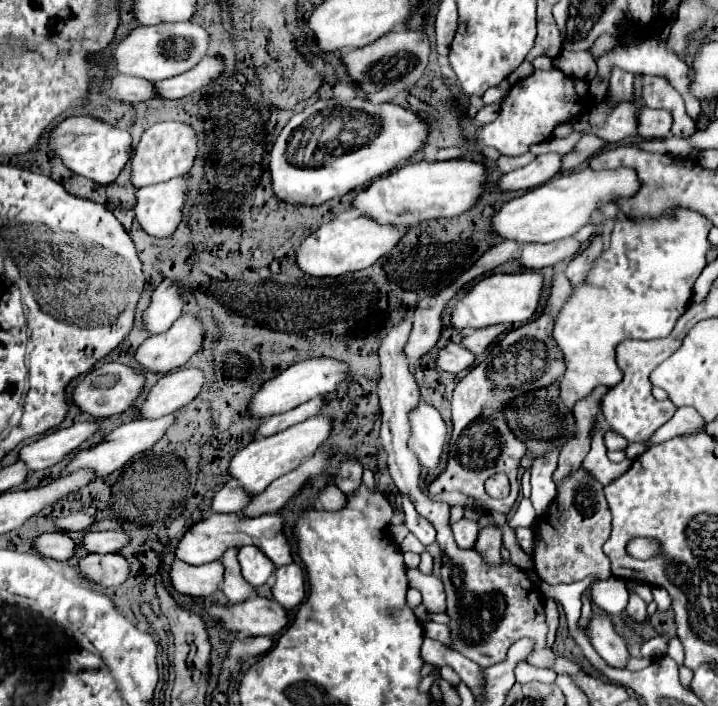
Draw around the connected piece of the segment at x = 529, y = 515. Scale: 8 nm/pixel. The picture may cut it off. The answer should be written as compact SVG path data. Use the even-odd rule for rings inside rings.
M521 498L521 502L519 502L519 506L517 506L513 516L515 516L515 526L531 526L537 514L535 514L535 508L533 508L531 500Z

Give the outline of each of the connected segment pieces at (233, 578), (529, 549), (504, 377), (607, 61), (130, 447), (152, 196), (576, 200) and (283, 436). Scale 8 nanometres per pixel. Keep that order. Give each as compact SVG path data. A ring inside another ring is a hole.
M227 548L225 554L219 558L219 562L225 566L221 590L229 600L239 602L239 600L255 594L255 590L241 576L241 568L239 568L239 562L237 562L237 548Z
M516 528L517 541L520 544L521 548L528 555L533 553L533 544L534 544L534 532L531 528Z
M557 272L553 276L549 298L541 316L507 332L495 346L489 348L489 354L457 382L451 400L453 434L449 440L449 458L445 470L429 484L431 494L439 494L443 490L457 490L477 500L482 510L509 514L519 494L517 468L521 456L525 454L525 444L511 434L505 420L501 418L501 410L505 402L513 400L517 394L557 382L563 374L563 356L559 356L559 348L551 338L551 328L559 306L563 306L563 300L567 300L571 292L573 286L565 278L565 274ZM497 472L505 472L511 482L511 494L503 500L487 498L487 492L483 488L485 480Z
M649 38L649 40L639 40L639 42L633 42L633 44L619 44L613 50L609 50L607 54L603 54L601 58L597 58L597 66L599 66L599 72L597 72L597 76L593 78L593 82L589 86L589 94L593 96L595 104L599 104L605 98L605 86L609 84L609 68L619 66L619 68L623 68L627 72L633 72L633 74L655 74L655 76L667 78L667 82L683 96L685 106L687 106L687 114L695 122L699 120L701 106L695 104L695 100L691 100L691 96L687 96L687 72L689 72L689 66L681 56L677 56L673 50L669 50L667 42L663 42L659 38Z
M171 414L171 416L159 418L159 420L135 420L135 422L123 424L123 426L119 426L119 428L115 428L113 432L109 432L99 444L79 450L79 452L69 460L69 464L65 466L65 470L61 472L61 476L69 476L71 472L77 472L77 470L93 470L93 474L99 476L99 478L109 476L111 472L115 472L117 468L121 468L127 460L131 460L135 454L145 452L147 448L151 448L151 446L165 434L165 430L173 424L173 420L175 420L175 416Z
M185 176L145 186L135 192L135 220L149 236L171 236L181 220Z
M581 168L567 176L553 176L545 184L527 190L523 196L505 202L501 210L491 218L491 230L499 238L513 240L517 244L555 242L573 236L581 226L585 226L599 204L613 202L621 196L629 198L637 190L639 180L631 168L619 168L617 172L595 172Z
M317 414L313 418L307 418L305 422L299 422L275 436L263 438L263 440L253 440L245 448L241 448L229 462L229 476L241 484L241 488L249 494L255 496L263 492L273 480L279 476L285 476L287 472L295 470L305 458L313 456L315 450L323 444L323 440L331 432L331 418L325 414Z

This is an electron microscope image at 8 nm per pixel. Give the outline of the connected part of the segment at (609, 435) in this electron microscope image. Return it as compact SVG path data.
M611 428L605 430L603 438L605 438L605 446L607 446L609 452L613 452L613 450L625 450L627 448L627 440L623 436L619 436L617 432L613 432Z

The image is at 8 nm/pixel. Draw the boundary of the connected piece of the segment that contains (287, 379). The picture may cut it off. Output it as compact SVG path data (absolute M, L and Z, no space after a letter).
M325 356L293 364L287 370L279 372L277 376L273 376L261 384L257 394L253 394L253 398L247 404L247 414L249 414L249 418L263 420L271 414L291 410L291 408L295 408L295 406L299 406L299 404L315 398L315 396L329 394L339 386L339 382L345 380L345 372L347 372L347 366L343 362L333 360L333 358L325 358Z

